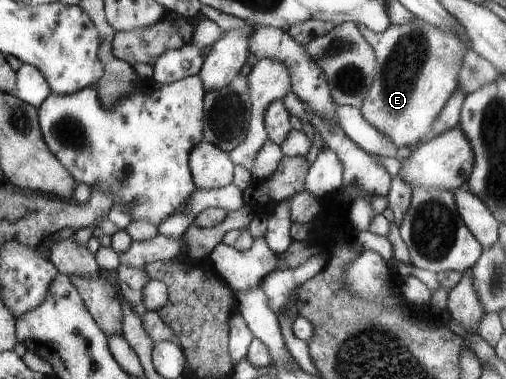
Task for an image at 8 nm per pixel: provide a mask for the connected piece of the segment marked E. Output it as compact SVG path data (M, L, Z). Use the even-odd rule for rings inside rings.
M415 16L404 25L390 26L382 33L370 31L361 23L357 23L357 28L374 48L378 60L377 76L361 105L361 114L369 124L385 133L397 148L415 148L455 94L464 52L469 50L469 45L456 33L445 33Z

